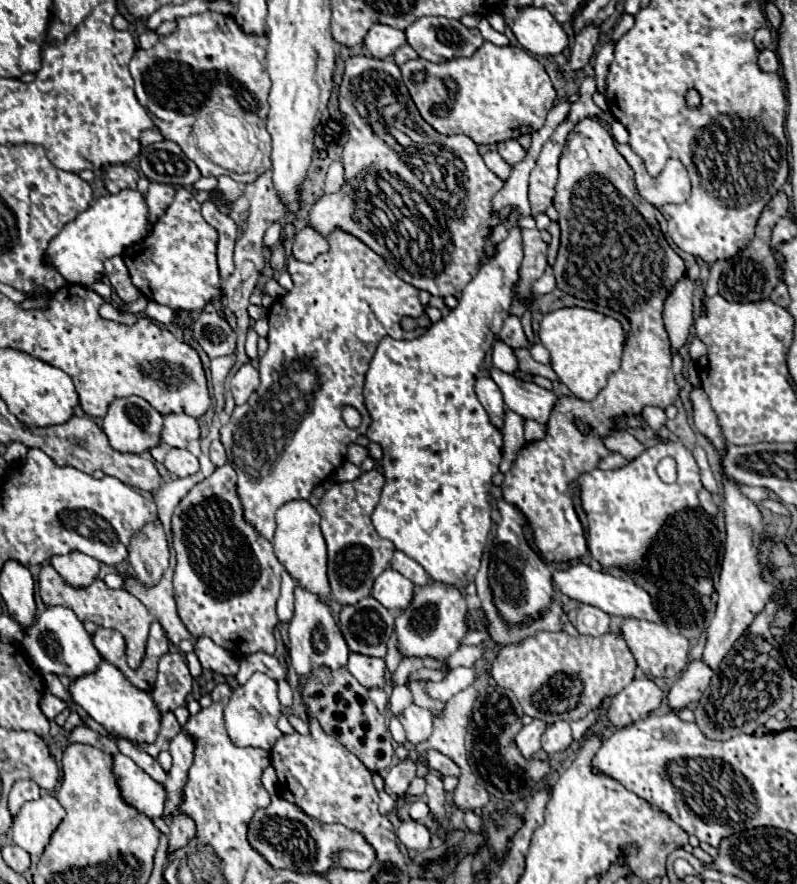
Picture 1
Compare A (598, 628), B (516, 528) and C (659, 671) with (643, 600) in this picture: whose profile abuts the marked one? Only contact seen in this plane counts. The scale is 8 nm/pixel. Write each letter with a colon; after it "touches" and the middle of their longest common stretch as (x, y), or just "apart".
A: touches (599, 608)
B: touches (551, 578)
C: touches (642, 618)

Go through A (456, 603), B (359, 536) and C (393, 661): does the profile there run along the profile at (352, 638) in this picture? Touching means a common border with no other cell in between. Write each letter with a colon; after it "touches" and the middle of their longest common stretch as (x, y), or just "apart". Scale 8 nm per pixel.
A: touches (393, 622)
B: touches (357, 601)
C: touches (387, 645)

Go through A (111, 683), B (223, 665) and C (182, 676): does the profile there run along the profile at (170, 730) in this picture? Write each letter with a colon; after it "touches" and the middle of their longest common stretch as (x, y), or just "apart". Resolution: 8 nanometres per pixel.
A: touches (156, 734)
B: apart
C: touches (174, 715)

